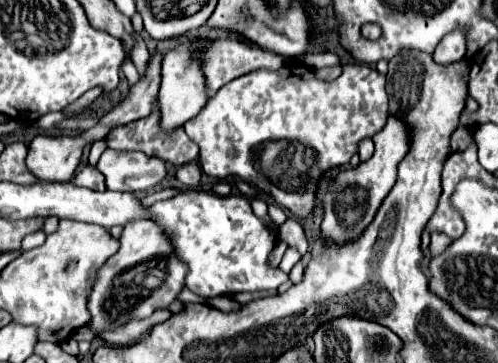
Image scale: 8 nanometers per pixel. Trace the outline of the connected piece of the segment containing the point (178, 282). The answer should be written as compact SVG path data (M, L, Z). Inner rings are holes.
M135 219L123 227L119 237L119 251L111 255L103 267L99 267L95 285L87 303L91 313L89 329L99 337L103 331L113 331L123 327L131 319L145 319L151 317L157 309L165 309L171 301L175 301L177 293L185 285L187 267L173 255L173 247L161 227L149 219ZM143 279L155 279L155 287L145 287Z

